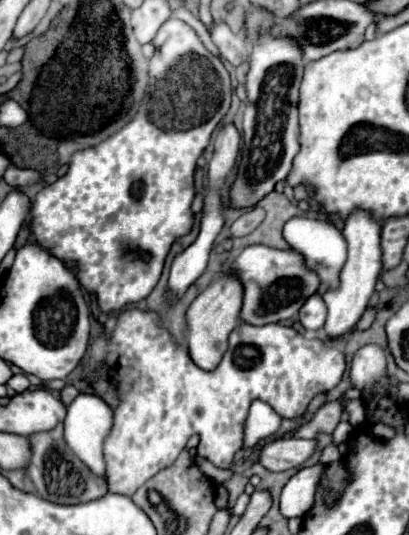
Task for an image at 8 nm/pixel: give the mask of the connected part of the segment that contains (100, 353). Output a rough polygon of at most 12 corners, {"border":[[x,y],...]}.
{"border":[[154,311],[90,349],[118,391],[112,493],[170,467],[190,435],[228,469],[254,399],[302,417],[342,351],[240,323],[216,371]]}

